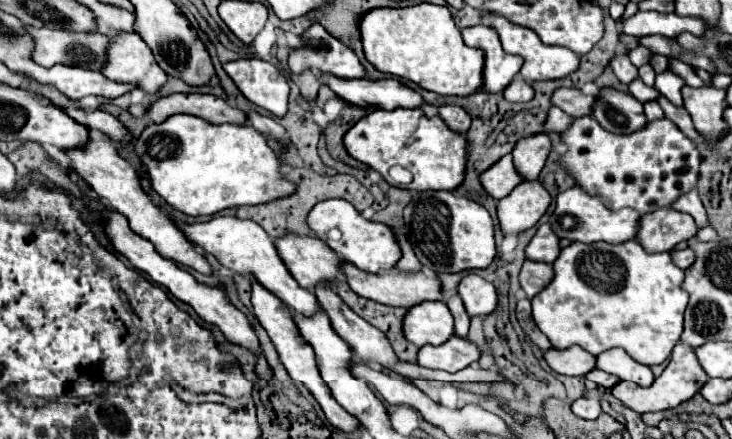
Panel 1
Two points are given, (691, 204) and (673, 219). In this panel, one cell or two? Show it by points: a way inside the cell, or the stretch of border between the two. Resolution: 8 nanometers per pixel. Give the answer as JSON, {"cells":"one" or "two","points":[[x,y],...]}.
{"cells":"two","points":[[672,207],[675,210],[679,210],[679,212],[686,212],[688,215],[693,216],[696,222],[696,227],[698,229]]}

